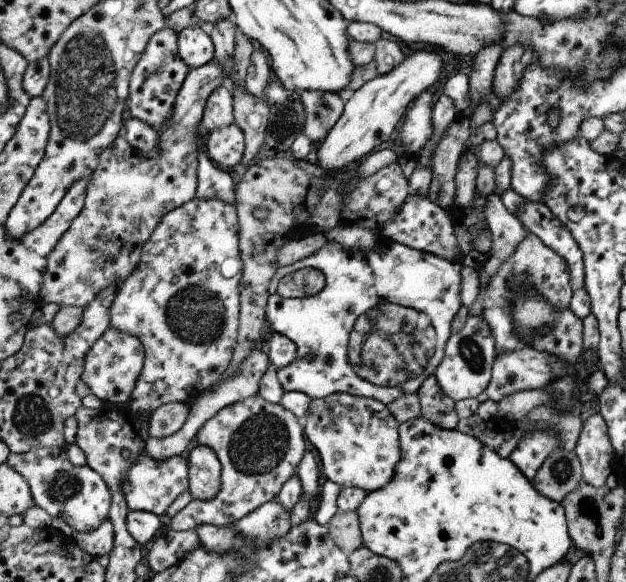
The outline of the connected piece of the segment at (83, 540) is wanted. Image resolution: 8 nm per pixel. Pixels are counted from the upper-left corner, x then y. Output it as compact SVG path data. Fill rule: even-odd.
M108 519L98 529L91 532L75 531L74 543L94 557L110 555L115 546L115 527Z

